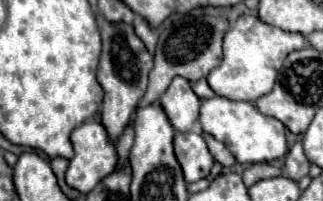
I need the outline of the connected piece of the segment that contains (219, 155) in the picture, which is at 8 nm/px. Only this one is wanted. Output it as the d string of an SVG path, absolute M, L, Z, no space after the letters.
M204 134L204 138L206 138L206 144L208 144L208 150L210 150L210 154L214 156L214 160L216 162L220 162L222 166L226 166L226 168L230 168L230 166L234 166L236 164L236 158L234 158L234 154L222 144L222 142L218 142L218 140L214 140L212 136L208 136L208 134Z

